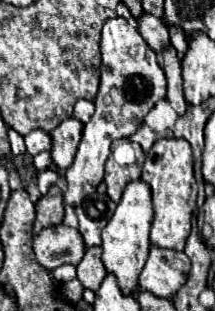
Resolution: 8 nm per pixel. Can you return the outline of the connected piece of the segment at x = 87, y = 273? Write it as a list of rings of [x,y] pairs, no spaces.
[[[90,247],[90,249],[86,249],[82,261],[76,265],[78,279],[84,285],[84,289],[98,291],[100,283],[106,277],[106,269],[100,261],[100,255],[102,255],[102,247]]]

